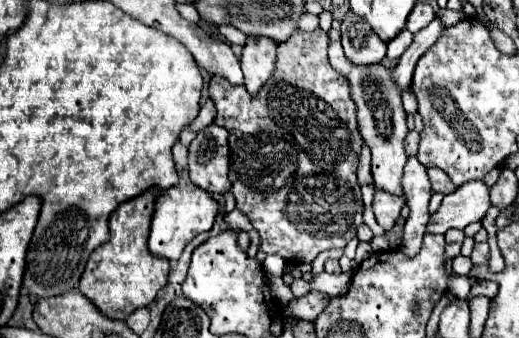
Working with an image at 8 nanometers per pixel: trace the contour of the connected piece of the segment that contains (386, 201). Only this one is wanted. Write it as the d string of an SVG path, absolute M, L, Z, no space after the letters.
M376 189L376 193L374 193L374 203L372 203L374 215L376 215L376 221L386 231L396 225L404 205L406 205L406 201L402 197L398 197L398 195L390 195L390 193L382 191L382 189Z

